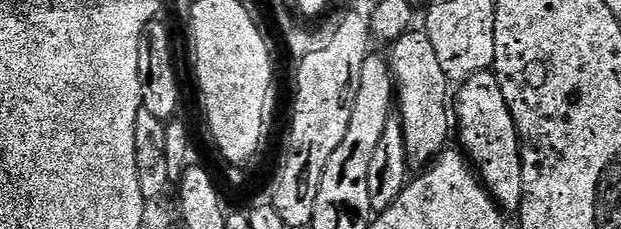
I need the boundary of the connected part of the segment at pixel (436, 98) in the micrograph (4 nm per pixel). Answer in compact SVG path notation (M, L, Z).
M412 28L393 43L388 61L396 83L396 110L403 126L409 161L418 168L433 163L442 153L452 130L452 83L440 68L440 59L425 29Z

